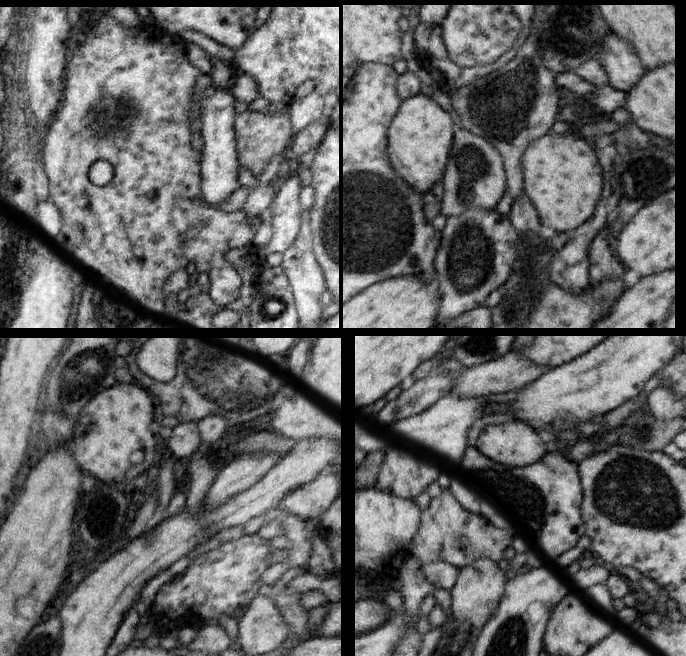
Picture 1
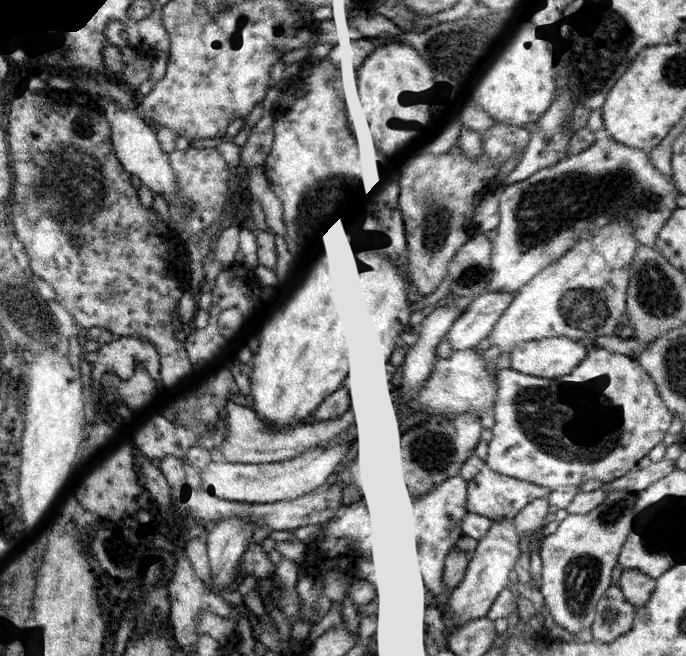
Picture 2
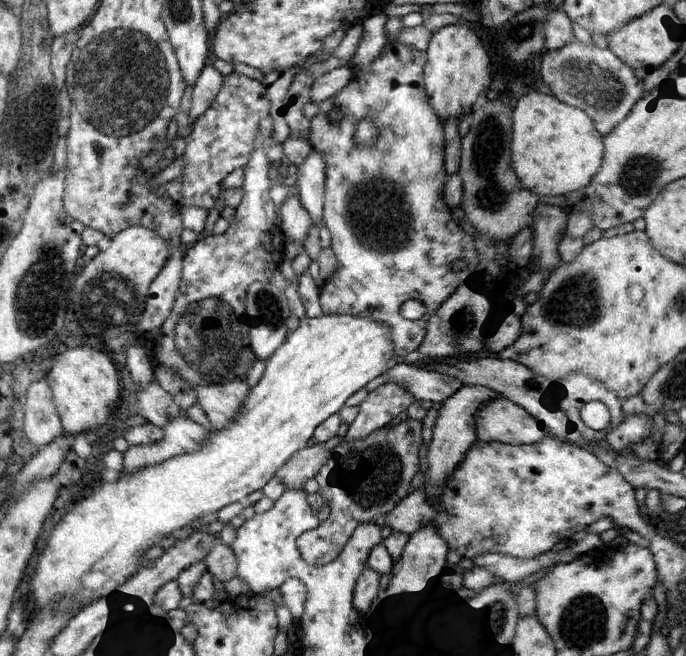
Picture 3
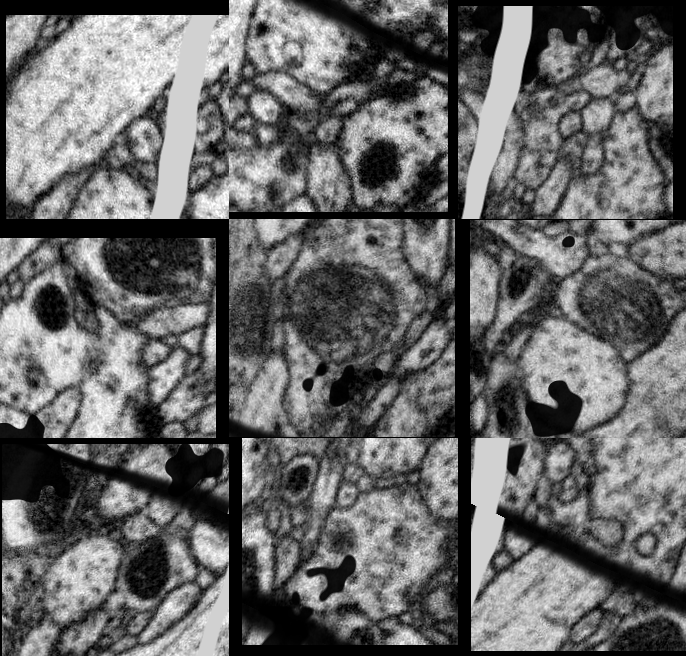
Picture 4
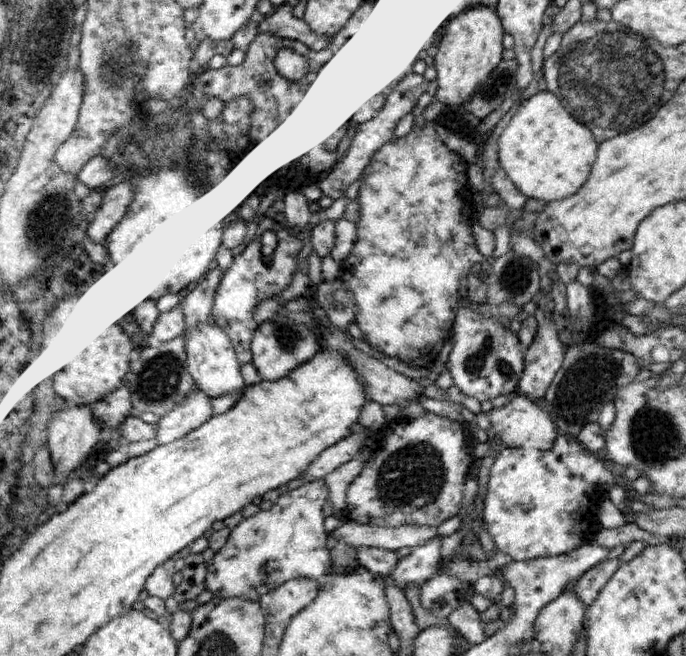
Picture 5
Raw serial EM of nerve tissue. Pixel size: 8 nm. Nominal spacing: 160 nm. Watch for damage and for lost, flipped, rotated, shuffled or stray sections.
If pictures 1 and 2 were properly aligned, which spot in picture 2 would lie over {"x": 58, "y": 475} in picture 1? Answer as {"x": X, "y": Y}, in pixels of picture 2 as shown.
{"x": 70, "y": 529}

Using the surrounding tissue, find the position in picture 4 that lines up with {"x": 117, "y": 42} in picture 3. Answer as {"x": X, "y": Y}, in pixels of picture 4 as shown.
{"x": 339, "y": 274}

